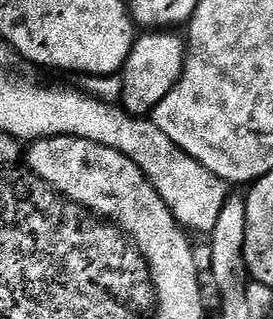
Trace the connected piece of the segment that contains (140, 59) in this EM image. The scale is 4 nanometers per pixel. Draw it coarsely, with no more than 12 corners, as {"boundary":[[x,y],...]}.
{"boundary":[[167,29],[136,38],[123,110],[146,116],[178,80],[185,43]]}

